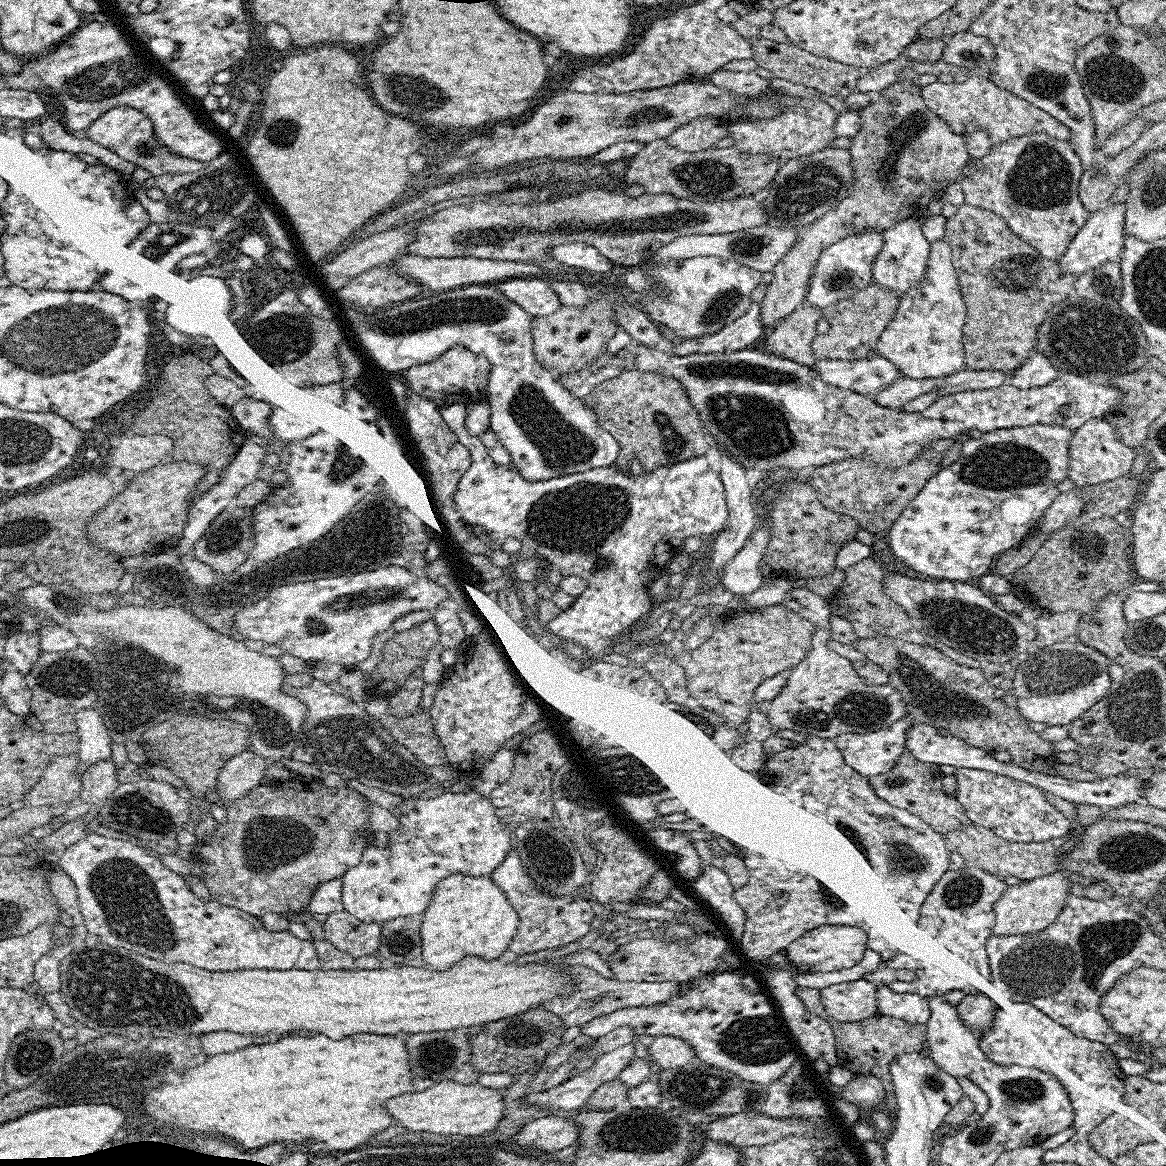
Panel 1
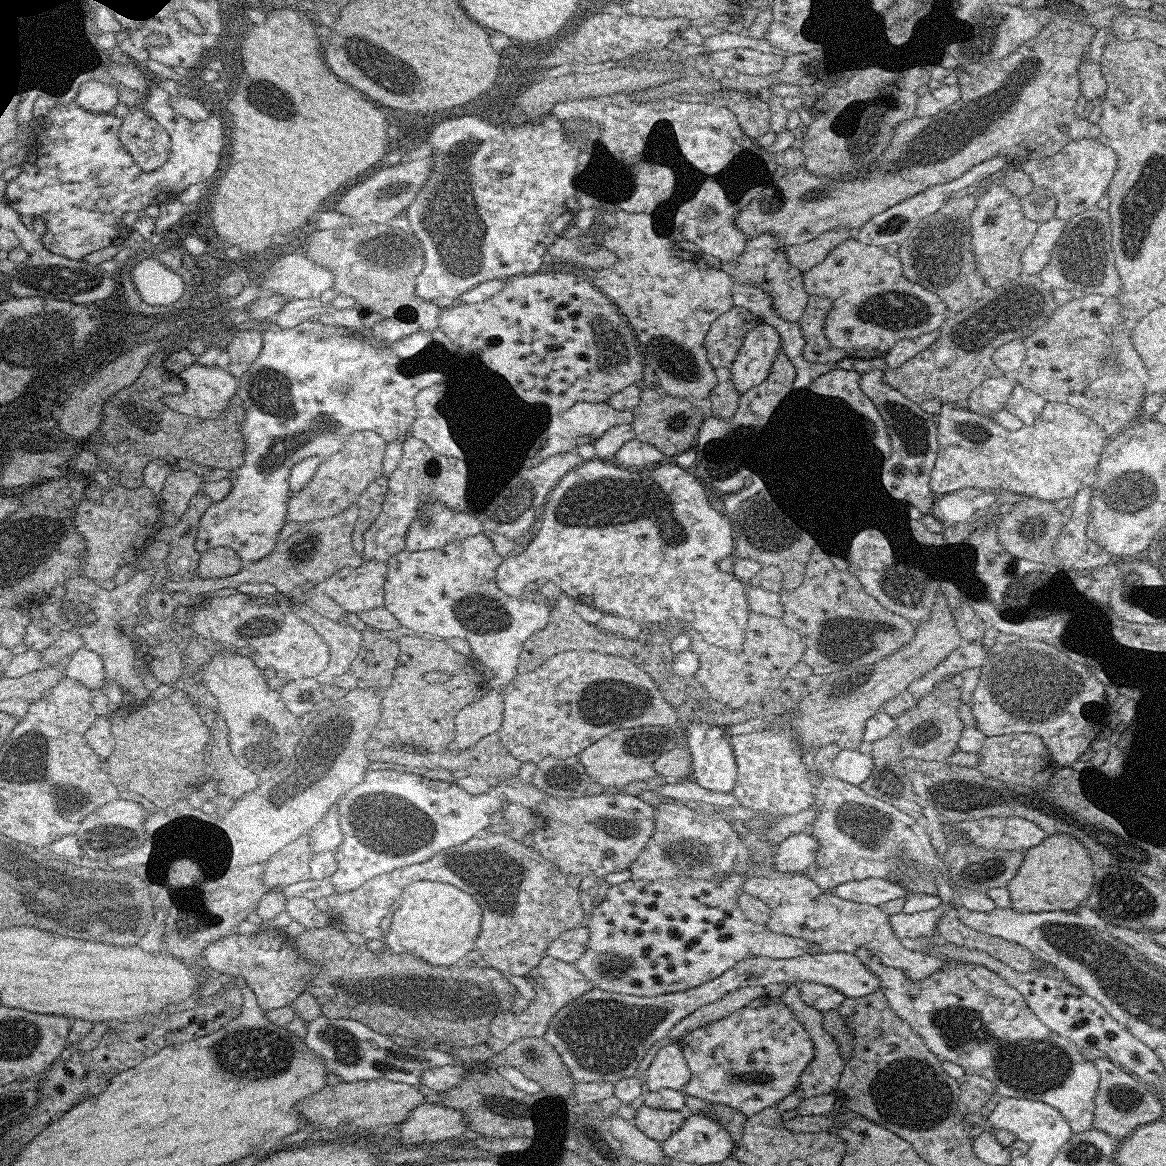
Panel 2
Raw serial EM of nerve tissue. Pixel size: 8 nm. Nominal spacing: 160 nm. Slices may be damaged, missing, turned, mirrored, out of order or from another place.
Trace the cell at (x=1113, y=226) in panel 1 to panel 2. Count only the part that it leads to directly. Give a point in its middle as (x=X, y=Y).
(x=1078, y=176)

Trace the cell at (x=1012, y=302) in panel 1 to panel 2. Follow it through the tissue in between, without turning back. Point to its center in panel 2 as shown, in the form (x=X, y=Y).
(x=937, y=254)

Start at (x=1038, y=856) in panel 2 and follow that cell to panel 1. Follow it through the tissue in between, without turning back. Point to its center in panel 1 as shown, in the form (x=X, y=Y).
(x=1025, y=909)

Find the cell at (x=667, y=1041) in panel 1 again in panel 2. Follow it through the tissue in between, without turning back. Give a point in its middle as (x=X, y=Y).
(x=668, y=1071)

